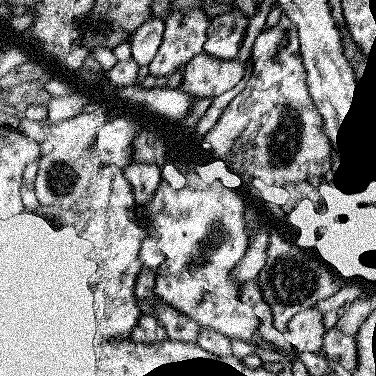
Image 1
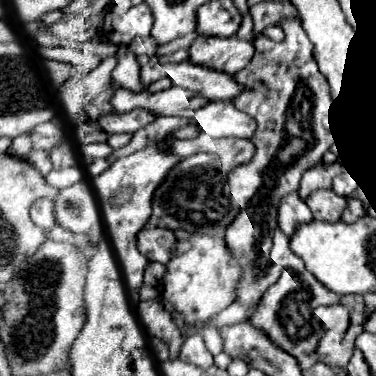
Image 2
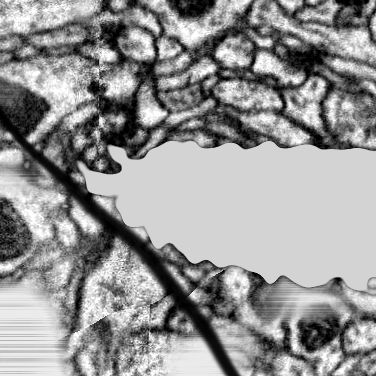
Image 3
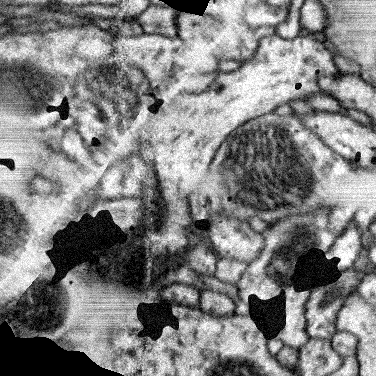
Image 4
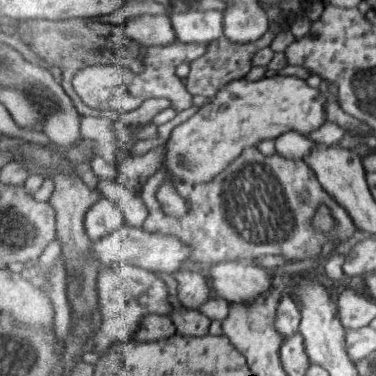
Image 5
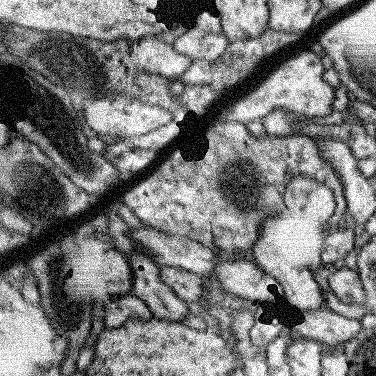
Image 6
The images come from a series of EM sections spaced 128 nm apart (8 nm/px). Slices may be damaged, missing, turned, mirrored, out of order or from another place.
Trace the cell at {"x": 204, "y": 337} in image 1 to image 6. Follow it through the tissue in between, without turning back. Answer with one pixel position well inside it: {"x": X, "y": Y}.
{"x": 166, "y": 305}

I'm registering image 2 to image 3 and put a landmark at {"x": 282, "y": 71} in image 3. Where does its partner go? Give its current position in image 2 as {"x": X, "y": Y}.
{"x": 259, "y": 27}

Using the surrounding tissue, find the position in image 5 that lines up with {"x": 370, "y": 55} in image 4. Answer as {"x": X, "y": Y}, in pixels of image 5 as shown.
{"x": 345, "y": 88}

